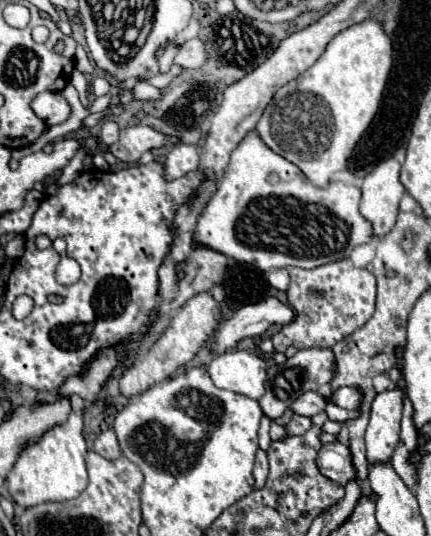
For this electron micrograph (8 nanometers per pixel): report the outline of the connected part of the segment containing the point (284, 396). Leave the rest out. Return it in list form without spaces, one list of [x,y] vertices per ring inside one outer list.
[[[306,348],[298,350],[292,358],[288,358],[284,364],[274,364],[268,368],[268,380],[266,380],[266,394],[258,400],[264,414],[276,420],[284,414],[284,410],[304,392],[318,390],[320,386],[330,382],[330,364],[334,364],[334,354],[328,348]]]

